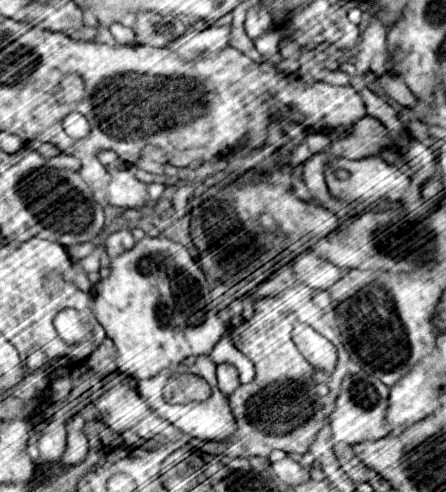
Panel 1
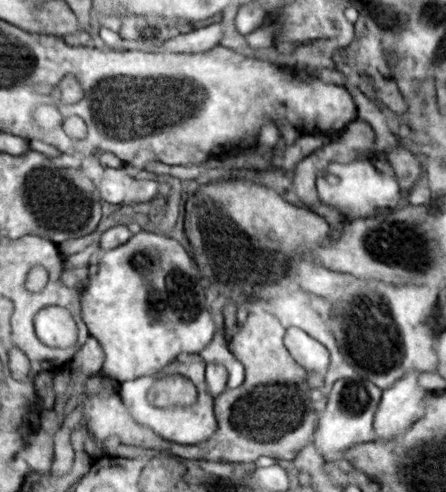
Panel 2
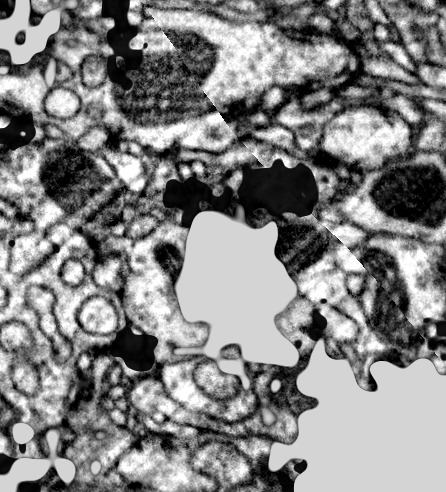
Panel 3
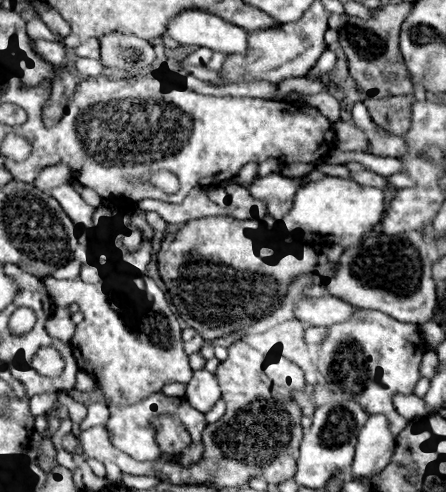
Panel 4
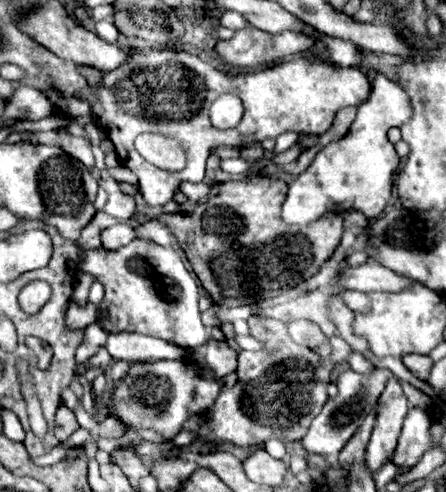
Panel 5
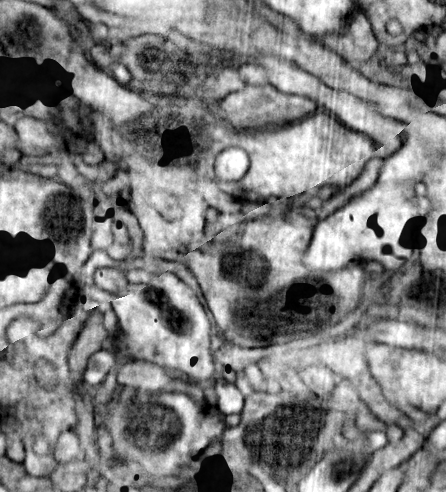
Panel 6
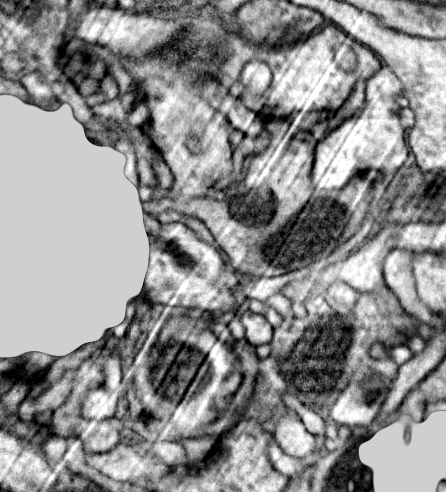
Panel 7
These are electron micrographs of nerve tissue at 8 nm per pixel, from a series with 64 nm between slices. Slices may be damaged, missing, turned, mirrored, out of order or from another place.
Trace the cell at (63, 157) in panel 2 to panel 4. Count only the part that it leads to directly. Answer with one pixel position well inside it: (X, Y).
(62, 174)

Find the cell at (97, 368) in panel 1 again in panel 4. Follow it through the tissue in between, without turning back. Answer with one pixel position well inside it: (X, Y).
(84, 383)

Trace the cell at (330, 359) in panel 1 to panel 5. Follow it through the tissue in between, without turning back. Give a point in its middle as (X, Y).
(305, 333)

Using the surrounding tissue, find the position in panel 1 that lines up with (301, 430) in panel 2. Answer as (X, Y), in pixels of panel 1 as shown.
(312, 424)

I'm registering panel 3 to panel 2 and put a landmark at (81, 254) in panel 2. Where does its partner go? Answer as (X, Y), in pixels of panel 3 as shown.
(111, 244)

